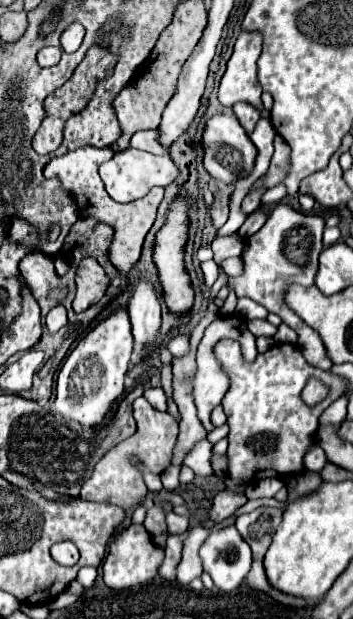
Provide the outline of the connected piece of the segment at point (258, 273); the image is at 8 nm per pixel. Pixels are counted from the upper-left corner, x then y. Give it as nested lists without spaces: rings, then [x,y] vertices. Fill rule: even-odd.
[[[279,204],[269,214],[265,226],[257,234],[247,238],[245,248],[243,248],[245,268],[243,268],[243,274],[233,280],[233,286],[235,286],[237,296],[247,296],[247,298],[259,302],[261,306],[265,306],[269,312],[281,316],[281,320],[287,322],[287,326],[291,326],[297,332],[299,346],[301,346],[299,350],[309,360],[309,364],[315,368],[321,368],[321,370],[329,370],[333,366],[333,362],[329,360],[319,334],[313,328],[309,328],[285,304],[285,292],[287,292],[289,284],[307,282],[307,286],[314,285],[315,274],[319,268],[319,257],[323,250],[323,244],[321,244],[323,226],[325,226],[325,222],[321,216],[301,214],[301,212],[293,210],[291,206]]]

